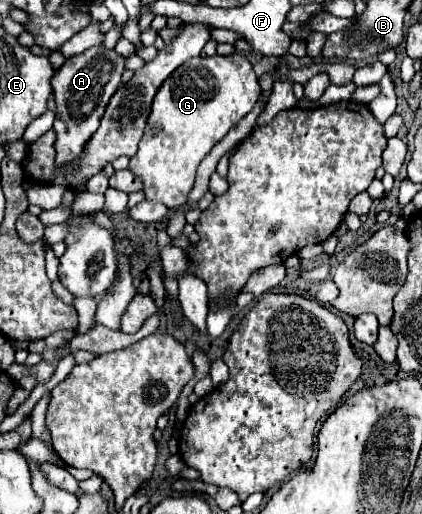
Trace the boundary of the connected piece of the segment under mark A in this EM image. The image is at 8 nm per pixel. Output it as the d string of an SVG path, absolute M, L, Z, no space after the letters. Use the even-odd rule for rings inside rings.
M102 44L78 54L76 58L68 58L66 64L56 70L52 78L54 98L56 98L56 166L66 166L68 162L76 160L82 152L82 144L98 130L100 118L106 112L106 106L112 94L120 86L120 76L124 72L124 58L120 58L114 50L106 50Z

